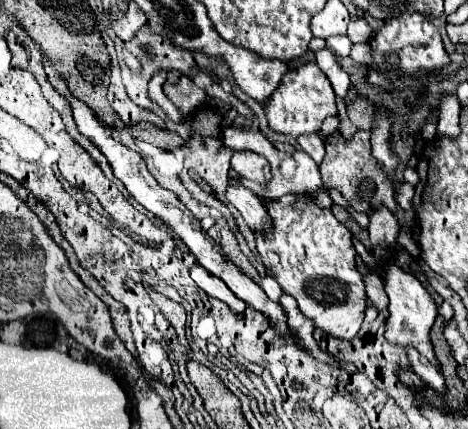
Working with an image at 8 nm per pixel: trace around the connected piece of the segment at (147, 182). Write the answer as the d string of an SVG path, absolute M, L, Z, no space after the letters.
M42 58L42 66L44 66L44 72L46 72L46 76L48 76L48 82L70 102L70 106L72 106L72 114L74 114L74 122L76 122L76 128L78 128L78 132L82 134L82 136L86 136L90 142L94 142L94 146L98 146L98 150L106 156L106 160L110 162L110 166L112 166L112 170L114 170L114 176L126 186L126 190L130 192L130 196L138 202L138 204L142 204L148 212L152 212L156 218L160 218L164 224L168 224L182 240L184 240L184 244L190 248L190 252L198 258L198 264L200 266L204 266L210 274L214 274L214 276L218 276L238 298L242 298L246 304L250 304L252 308L256 308L256 310L260 310L260 312L264 312L270 320L272 320L272 324L274 324L274 328L282 334L282 336L288 336L288 338L292 338L294 340L294 336L290 334L290 330L288 330L288 324L286 324L286 314L284 314L284 310L282 310L282 306L278 304L278 302L272 302L266 294L264 294L264 290L256 284L256 282L252 282L246 274L242 274L226 256L224 256L224 252L222 252L222 248L218 246L218 242L216 240L212 240L210 236L208 236L208 232L204 232L202 230L202 226L200 226L200 220L198 218L194 218L194 214L176 198L176 194L172 194L170 190L166 190L166 188L162 188L156 180L154 180L154 176L148 172L148 168L146 168L146 162L144 162L144 158L138 154L138 152L134 152L134 150L130 150L130 148L126 148L122 142L118 142L118 140L114 140L112 136L108 136L106 134L106 126L98 120L98 116L82 102L82 100L78 100L78 98L74 98L72 96L72 92L68 90L68 86L66 86L66 82L64 82L64 78L58 74L58 70L52 66L52 62L48 60L48 58Z

